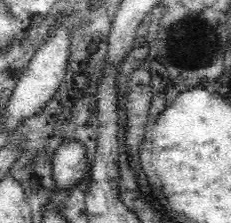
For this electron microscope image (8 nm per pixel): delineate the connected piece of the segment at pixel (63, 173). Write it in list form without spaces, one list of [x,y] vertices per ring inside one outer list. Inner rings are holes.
[[[61,140],[52,159],[52,174],[56,190],[62,192],[71,190],[89,174],[85,147],[78,140]]]

